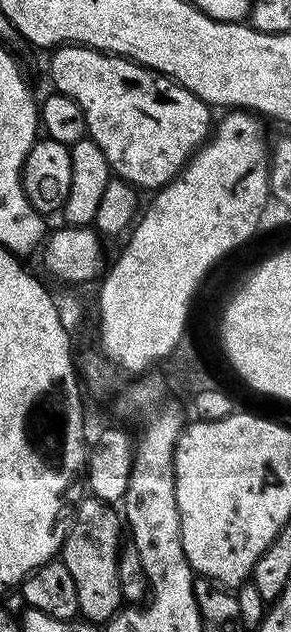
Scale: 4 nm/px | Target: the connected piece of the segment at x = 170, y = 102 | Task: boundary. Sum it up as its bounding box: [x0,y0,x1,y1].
[49,45,211,189]

